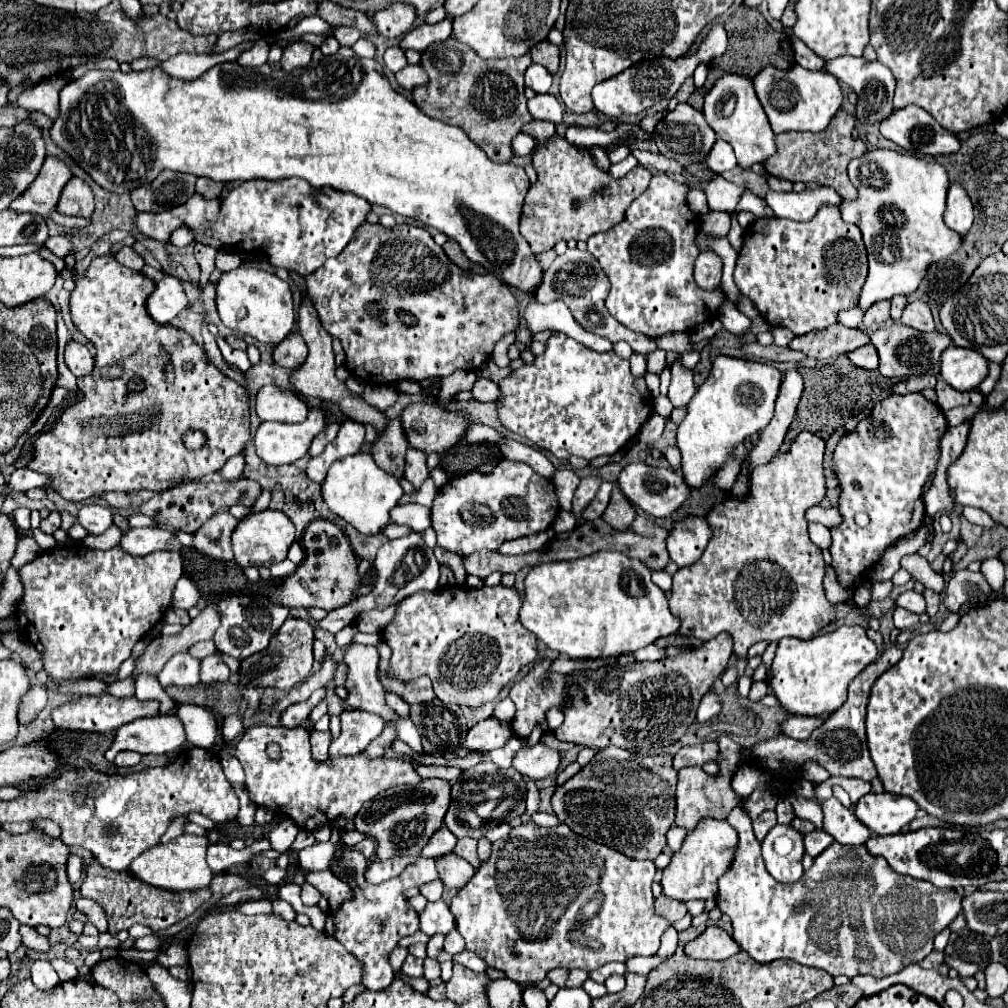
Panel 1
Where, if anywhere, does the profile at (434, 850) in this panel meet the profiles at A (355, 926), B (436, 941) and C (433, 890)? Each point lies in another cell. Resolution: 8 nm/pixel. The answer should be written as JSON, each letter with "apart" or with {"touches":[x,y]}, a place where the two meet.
{"A":{"touches":[427,857]},"B":"apart","C":"apart"}

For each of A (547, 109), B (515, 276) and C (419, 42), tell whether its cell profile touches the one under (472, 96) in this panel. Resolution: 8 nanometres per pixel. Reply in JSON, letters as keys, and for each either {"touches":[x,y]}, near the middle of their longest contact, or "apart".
{"A":{"touches":[527,109]},"B":{"touches":[462,130]},"C":{"touches":[435,41]}}

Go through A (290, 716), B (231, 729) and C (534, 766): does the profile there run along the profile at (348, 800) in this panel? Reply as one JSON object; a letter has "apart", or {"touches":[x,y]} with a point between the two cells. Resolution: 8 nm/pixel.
{"A":{"touches":[290,727]},"B":{"touches":[240,735]},"C":"apart"}

